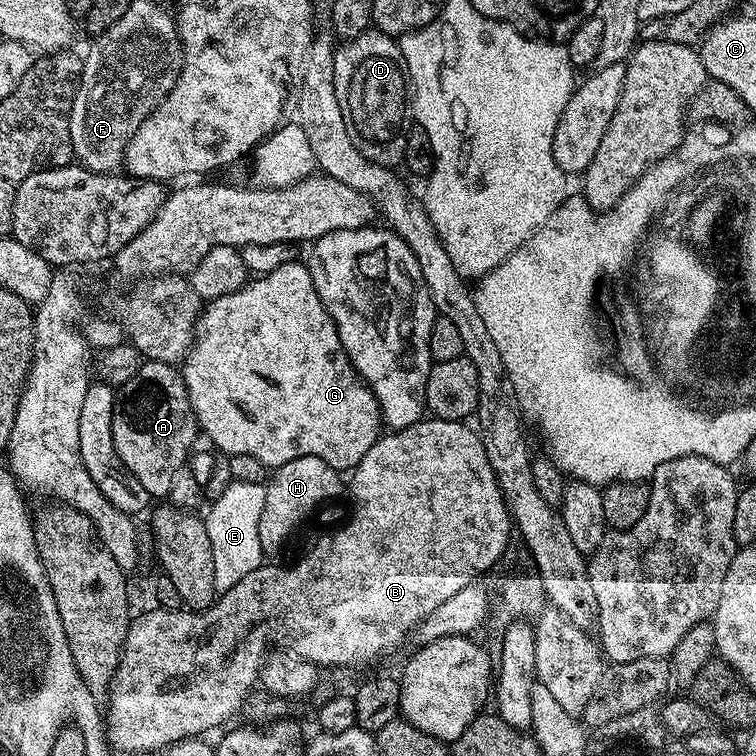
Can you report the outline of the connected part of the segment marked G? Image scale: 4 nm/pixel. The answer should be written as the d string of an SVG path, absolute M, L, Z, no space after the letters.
M297 262L278 266L264 275L257 275L249 279L244 287L238 289L234 294L226 294L217 300L207 301L203 305L203 311L196 321L195 340L189 349L187 356L182 361L182 375L184 385L188 391L188 397L192 403L192 412L196 415L196 422L201 433L208 435L208 440L214 447L220 448L221 453L228 456L238 454L250 454L250 458L258 458L270 470L282 467L286 462L294 462L294 458L322 458L330 466L337 470L355 470L358 462L366 458L366 450L374 446L374 442L382 435L382 421L380 418L380 407L374 398L374 394L368 389L364 379L356 373L356 367L350 362L342 342L338 338L338 330L318 296L318 290L312 281L312 275L307 263Z

